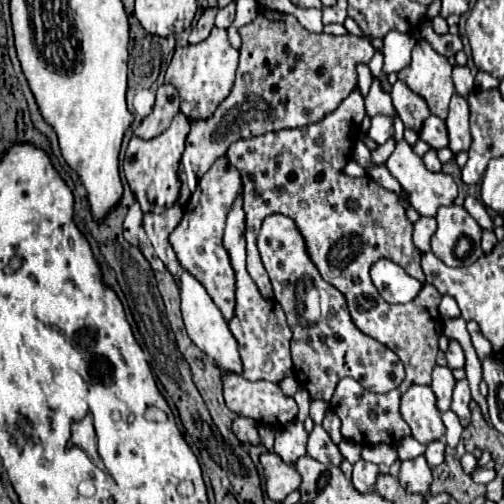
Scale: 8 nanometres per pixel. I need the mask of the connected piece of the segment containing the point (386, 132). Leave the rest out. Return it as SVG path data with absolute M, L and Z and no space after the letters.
M374 116L372 118L372 126L368 130L368 136L376 142L376 144L384 144L386 140L390 140L394 134L394 126L392 126L392 118L388 116Z

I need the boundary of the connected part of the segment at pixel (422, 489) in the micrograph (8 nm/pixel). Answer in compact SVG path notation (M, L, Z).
M424 456L404 460L400 466L400 484L406 492L416 492L416 494L426 494L432 482L432 472L424 460Z

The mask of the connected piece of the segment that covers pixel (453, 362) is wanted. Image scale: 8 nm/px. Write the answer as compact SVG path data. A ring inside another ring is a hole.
M450 338L446 358L448 358L448 368L464 368L464 350L458 344L458 340Z

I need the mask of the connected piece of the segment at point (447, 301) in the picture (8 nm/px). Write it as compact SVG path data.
M444 296L444 298L442 298L442 302L440 302L440 306L438 306L438 312L440 312L440 318L442 318L442 320L460 316L458 306L456 306L456 302L454 302L450 296Z

